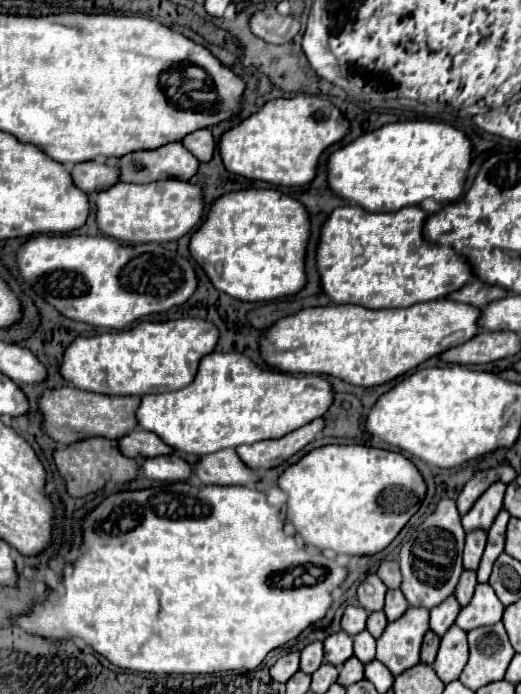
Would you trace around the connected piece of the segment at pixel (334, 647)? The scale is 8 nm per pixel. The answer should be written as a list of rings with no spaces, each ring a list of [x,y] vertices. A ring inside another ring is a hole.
[[[344,631],[330,635],[324,641],[324,659],[334,665],[334,667],[342,667],[350,657],[352,657],[352,637]]]

